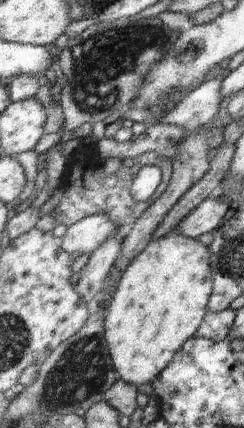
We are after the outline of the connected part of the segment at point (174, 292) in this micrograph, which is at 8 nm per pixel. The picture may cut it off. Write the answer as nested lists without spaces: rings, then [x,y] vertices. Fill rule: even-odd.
[[[176,230],[150,240],[129,260],[106,304],[107,315],[103,322],[104,340],[118,378],[134,388],[156,378],[184,341],[195,335],[207,311],[205,306],[211,293],[211,282],[207,247],[198,238],[188,238]]]

